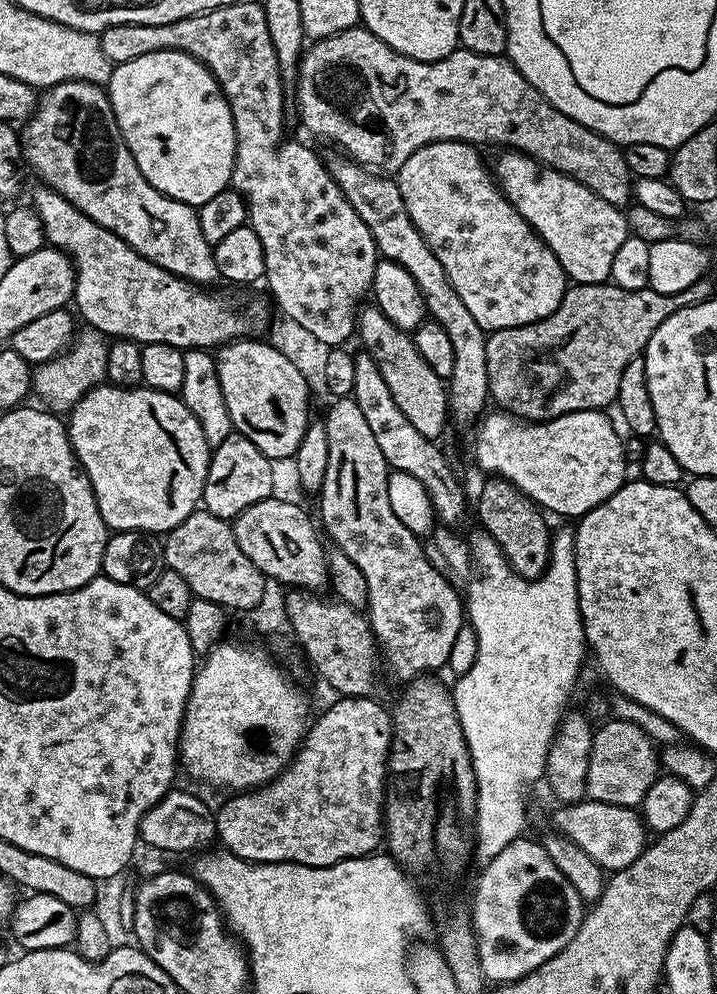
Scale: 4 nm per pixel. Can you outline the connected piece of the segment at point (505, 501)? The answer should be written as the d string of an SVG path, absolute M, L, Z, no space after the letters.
M488 478L485 481L480 488L480 501L476 504L479 527L493 536L513 570L526 579L538 579L547 570L551 554L553 533L544 521L545 513L538 510L538 505L509 480Z

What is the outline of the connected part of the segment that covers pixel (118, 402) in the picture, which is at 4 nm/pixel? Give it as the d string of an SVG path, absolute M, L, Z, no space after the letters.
M105 382L97 386L97 388L92 388L72 407L66 420L66 427L68 441L72 443L76 460L83 466L84 473L90 478L90 486L94 490L94 498L98 502L98 510L109 529L118 532L166 534L174 526L181 524L190 513L197 511L204 494L210 449L206 442L206 434L202 434L202 426L198 422L198 418L194 418L194 414L190 414L190 410L185 406L179 395L170 392L159 392L153 388L143 386L138 388L119 388L116 384Z

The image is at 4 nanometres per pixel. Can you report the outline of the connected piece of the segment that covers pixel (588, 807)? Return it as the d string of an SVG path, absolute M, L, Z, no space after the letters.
M582 799L576 804L560 804L552 816L552 824L559 835L564 836L574 846L586 850L590 858L605 873L611 874L630 866L642 855L646 847L644 832L646 825L636 808L614 806L597 800Z

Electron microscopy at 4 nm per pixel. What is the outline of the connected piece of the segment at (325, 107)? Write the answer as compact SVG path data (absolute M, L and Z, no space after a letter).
M363 26L347 28L338 34L328 36L324 40L317 40L311 47L303 53L300 59L300 70L297 74L296 93L294 97L299 123L301 125L304 123L306 131L313 132L316 136L324 135L326 139L333 140L340 147L337 149L343 150L357 164L369 170L375 170L380 174L399 173L401 166L406 162L406 158L410 158L410 154L414 154L414 150L418 150L427 144L433 144L439 140L463 140L464 143L473 146L481 146L480 144L501 144L499 146L501 149L526 154L531 160L536 160L548 168L558 170L562 174L566 174L570 178L582 182L582 186L594 190L594 194L598 194L598 198L606 198L606 202L617 206L624 206L633 199L634 177L631 170L626 166L626 158L624 157L621 145L615 144L612 140L607 140L605 136L600 136L597 132L592 132L586 126L582 126L578 122L571 120L566 114L562 114L562 110L554 107L515 68L511 60L504 56L478 54L469 50L469 48L460 46L457 47L456 51L451 52L446 58L442 58L441 60L415 60L409 56L402 55L400 52L395 52L390 46L386 46L386 42L382 42L382 38L378 38L373 32Z

